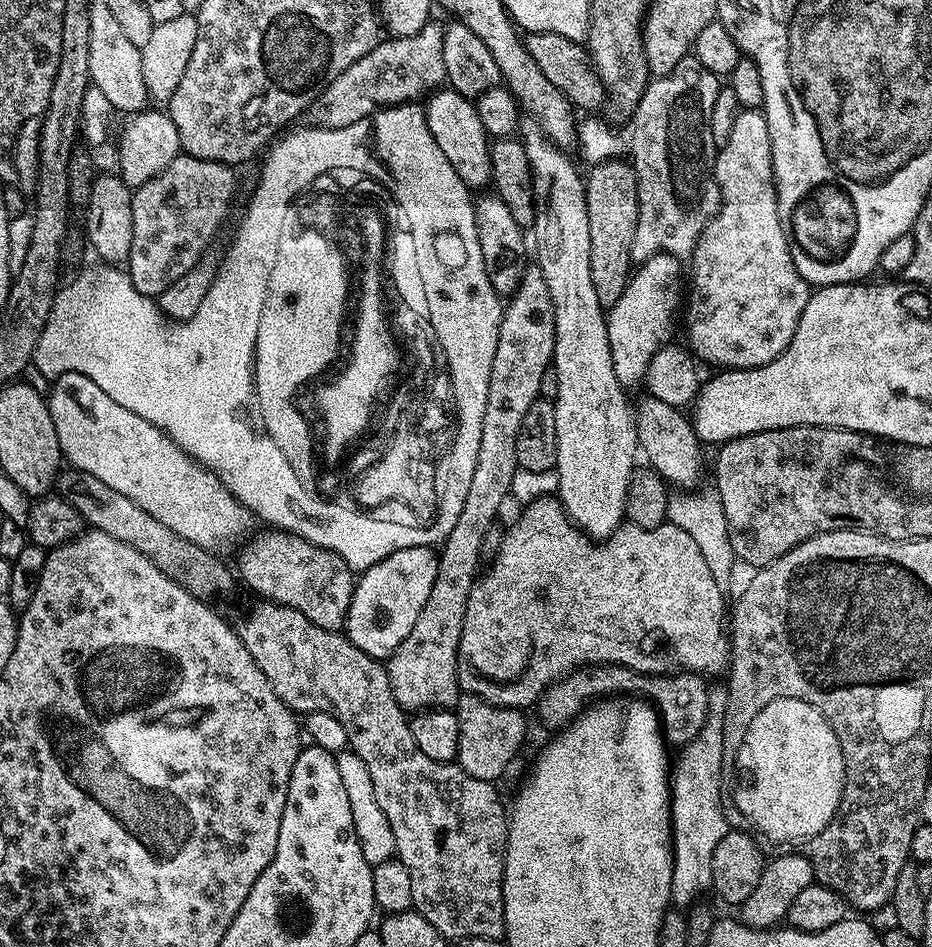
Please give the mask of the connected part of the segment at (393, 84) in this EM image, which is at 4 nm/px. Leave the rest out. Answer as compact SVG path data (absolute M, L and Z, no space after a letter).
M430 22L413 36L393 36L381 39L354 66L342 72L312 105L310 116L325 128L345 128L367 121L378 106L406 104L439 89L447 81L446 66L442 62L442 42L445 25Z

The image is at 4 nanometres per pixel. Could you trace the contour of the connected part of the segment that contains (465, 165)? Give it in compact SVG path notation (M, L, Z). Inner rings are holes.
M447 86L433 91L427 100L428 104L423 105L426 124L430 126L430 134L434 134L438 150L442 150L450 166L454 166L454 174L458 174L470 190L487 189L492 179L492 145L488 131L482 126L482 118L478 118L475 103Z

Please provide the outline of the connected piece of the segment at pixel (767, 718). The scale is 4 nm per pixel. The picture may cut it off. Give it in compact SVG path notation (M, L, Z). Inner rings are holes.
M776 697L754 716L742 742L754 776L751 790L736 795L745 819L774 842L807 842L816 837L836 816L845 784L845 756L828 719L801 699Z

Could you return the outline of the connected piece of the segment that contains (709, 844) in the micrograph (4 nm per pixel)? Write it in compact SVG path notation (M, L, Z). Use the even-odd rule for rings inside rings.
M713 683L708 690L708 717L695 740L683 745L679 751L680 761L675 761L674 773L670 778L672 790L672 904L677 909L687 910L701 899L704 891L712 888L712 863L714 850L718 850L718 842L726 838L730 831L726 822L726 814L722 810L722 794L726 787L724 781L724 715L728 701L728 689L723 683Z

